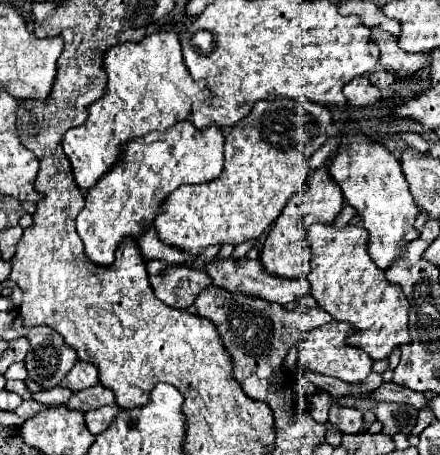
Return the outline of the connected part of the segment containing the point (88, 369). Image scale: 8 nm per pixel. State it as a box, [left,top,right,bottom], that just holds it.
[60,361,98,393]

